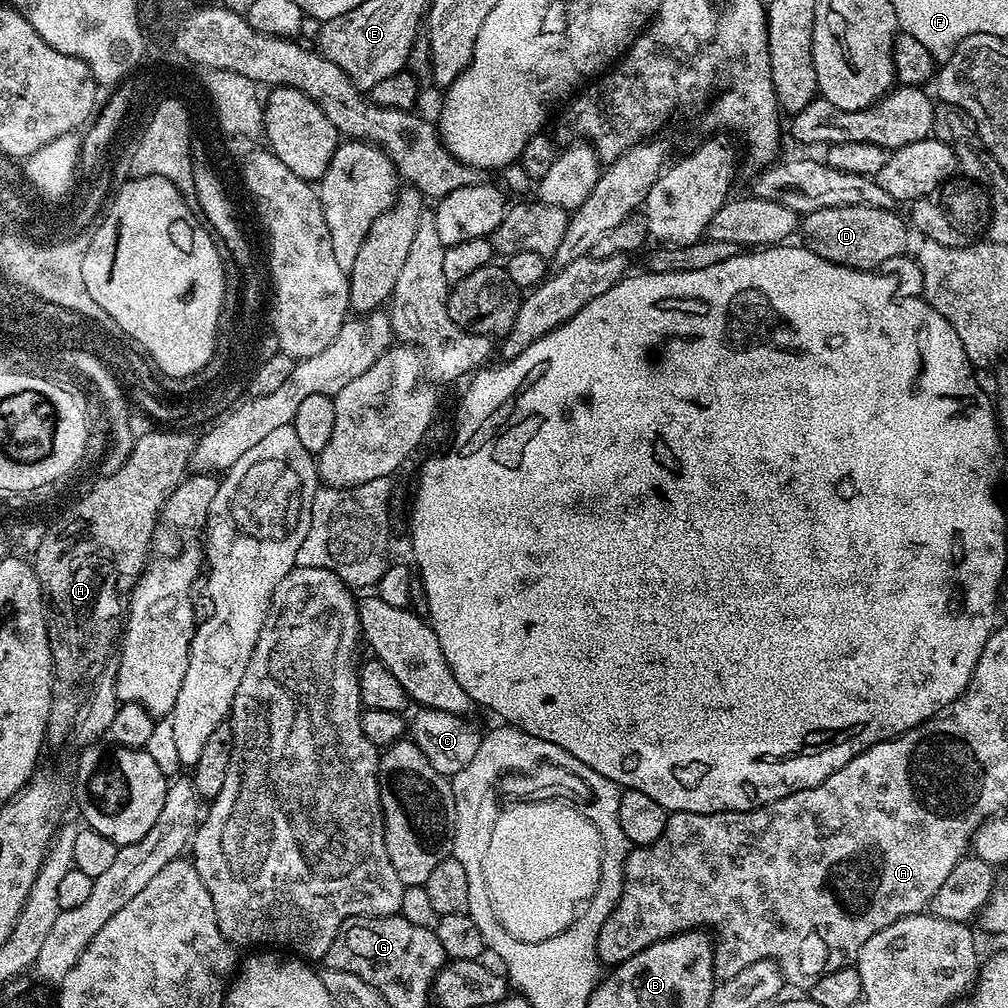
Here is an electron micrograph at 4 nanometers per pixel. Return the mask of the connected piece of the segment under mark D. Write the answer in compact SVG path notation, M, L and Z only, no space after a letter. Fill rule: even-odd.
M830 208L810 212L803 217L803 243L814 254L847 268L876 270L887 260L896 260L908 248L910 224L895 216L895 211L882 208Z

